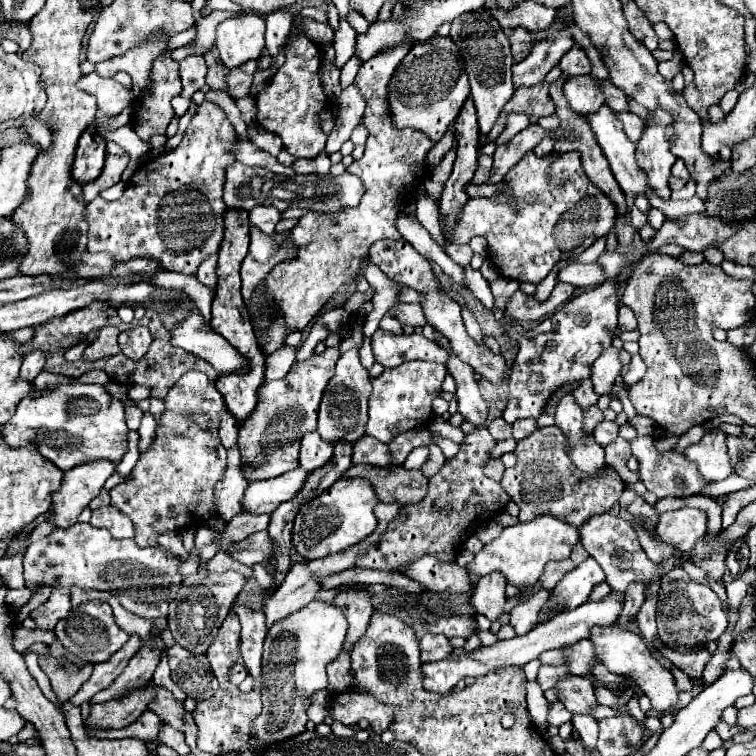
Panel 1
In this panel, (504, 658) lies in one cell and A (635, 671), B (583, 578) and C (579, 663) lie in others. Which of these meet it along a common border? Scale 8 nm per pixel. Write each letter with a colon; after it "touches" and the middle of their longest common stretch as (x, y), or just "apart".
A: touches (598, 627)
B: touches (575, 607)
C: touches (575, 641)

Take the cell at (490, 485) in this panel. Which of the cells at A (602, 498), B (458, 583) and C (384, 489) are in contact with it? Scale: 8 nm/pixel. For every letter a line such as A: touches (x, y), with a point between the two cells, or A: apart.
A: touches (505, 490)
B: touches (427, 554)
C: touches (423, 497)

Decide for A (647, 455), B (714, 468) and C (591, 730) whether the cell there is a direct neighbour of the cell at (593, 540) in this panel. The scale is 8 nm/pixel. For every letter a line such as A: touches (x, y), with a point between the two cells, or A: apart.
A: apart
B: apart
C: apart

